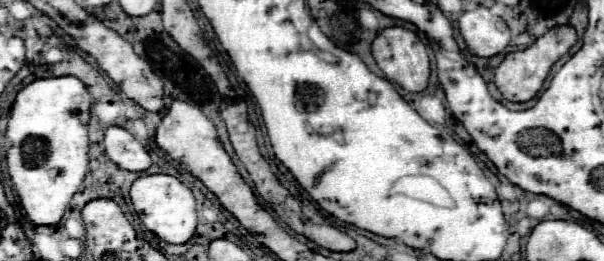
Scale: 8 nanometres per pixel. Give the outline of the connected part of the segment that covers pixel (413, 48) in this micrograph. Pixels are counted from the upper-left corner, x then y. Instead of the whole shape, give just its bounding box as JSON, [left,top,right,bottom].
[373,26,429,92]

